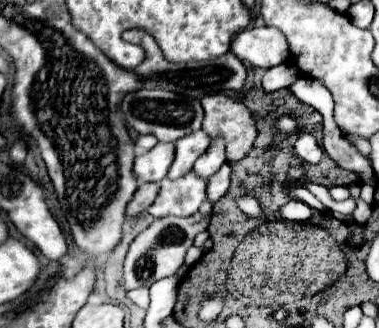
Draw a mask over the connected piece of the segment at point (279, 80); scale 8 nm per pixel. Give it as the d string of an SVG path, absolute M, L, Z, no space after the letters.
M281 63L277 67L267 69L263 75L263 89L265 91L277 91L283 87L291 87L299 79L299 69L289 63Z

